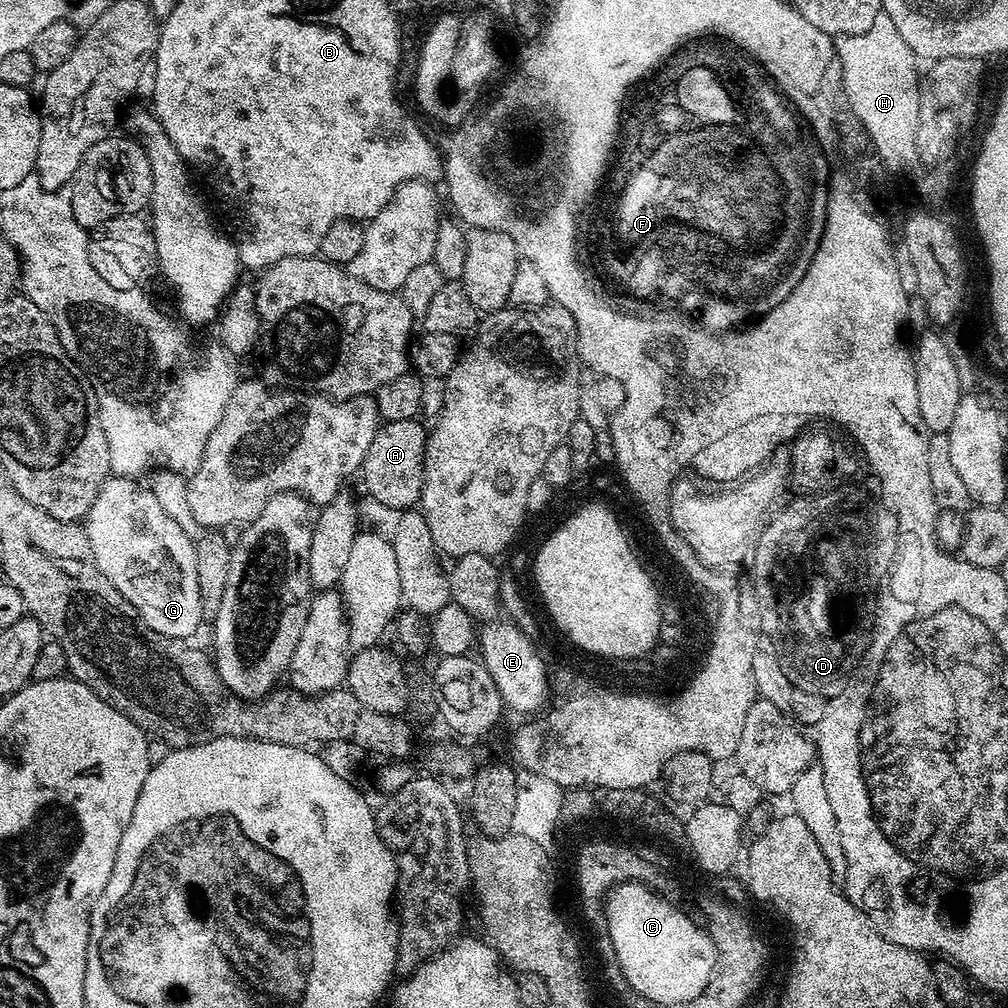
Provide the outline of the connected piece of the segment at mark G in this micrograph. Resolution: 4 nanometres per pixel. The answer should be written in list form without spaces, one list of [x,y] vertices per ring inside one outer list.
[[[113,475],[111,478],[105,479],[100,489],[100,494],[86,517],[86,531],[90,538],[90,546],[94,550],[94,558],[98,562],[98,568],[102,570],[102,574],[106,574],[106,578],[116,587],[118,594],[122,594],[122,598],[126,598],[126,602],[130,602],[130,606],[134,606],[138,610],[138,614],[144,619],[146,626],[150,626],[150,630],[158,630],[158,634],[166,634],[170,638],[188,640],[199,630],[200,619],[205,619],[206,616],[204,607],[202,606],[202,598],[198,594],[196,546],[193,537],[190,538],[184,533],[183,526],[174,517],[168,516],[163,502],[150,489],[143,488],[140,483],[141,481],[139,479],[129,478],[127,476]]]

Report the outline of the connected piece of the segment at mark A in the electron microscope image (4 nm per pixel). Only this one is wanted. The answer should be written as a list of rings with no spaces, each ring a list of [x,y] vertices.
[[[419,419],[406,422],[384,422],[376,429],[374,442],[366,450],[362,469],[364,484],[368,492],[384,508],[397,510],[415,509],[424,493],[424,463],[428,445],[427,427],[420,425]]]

